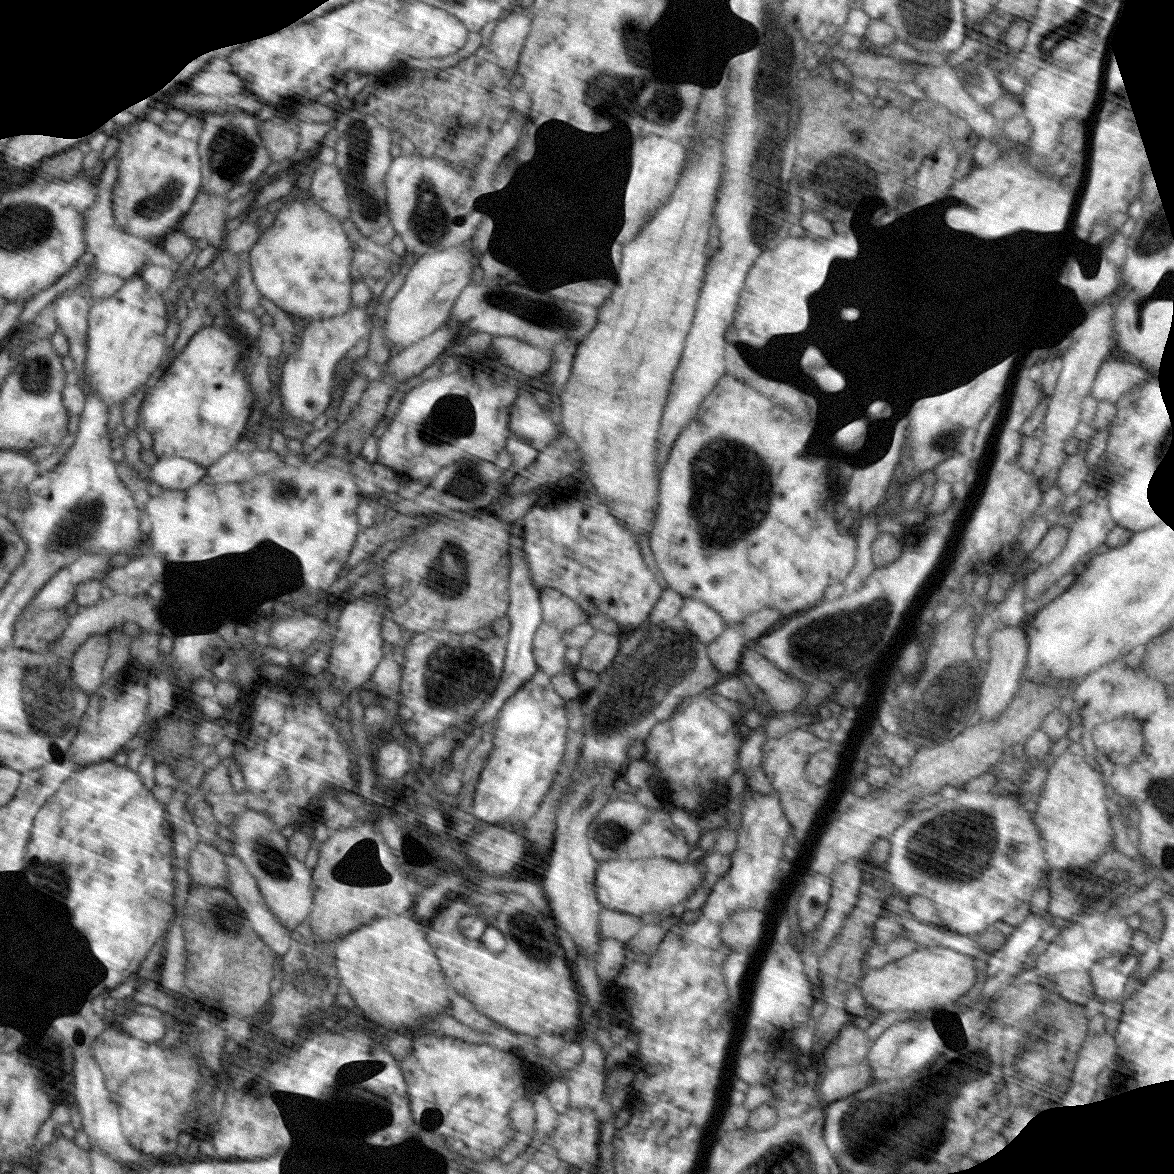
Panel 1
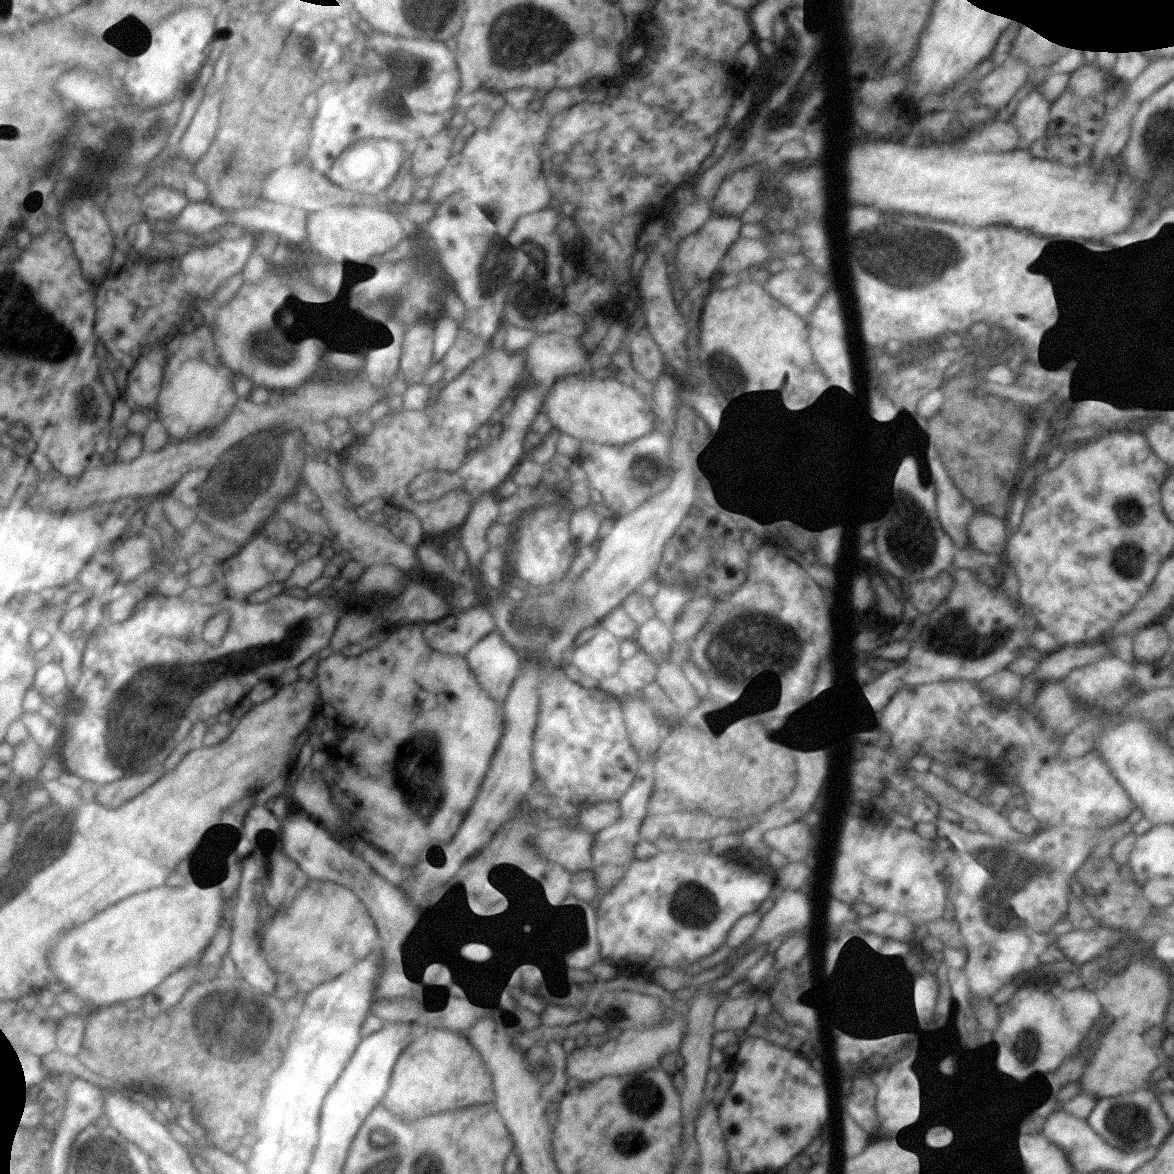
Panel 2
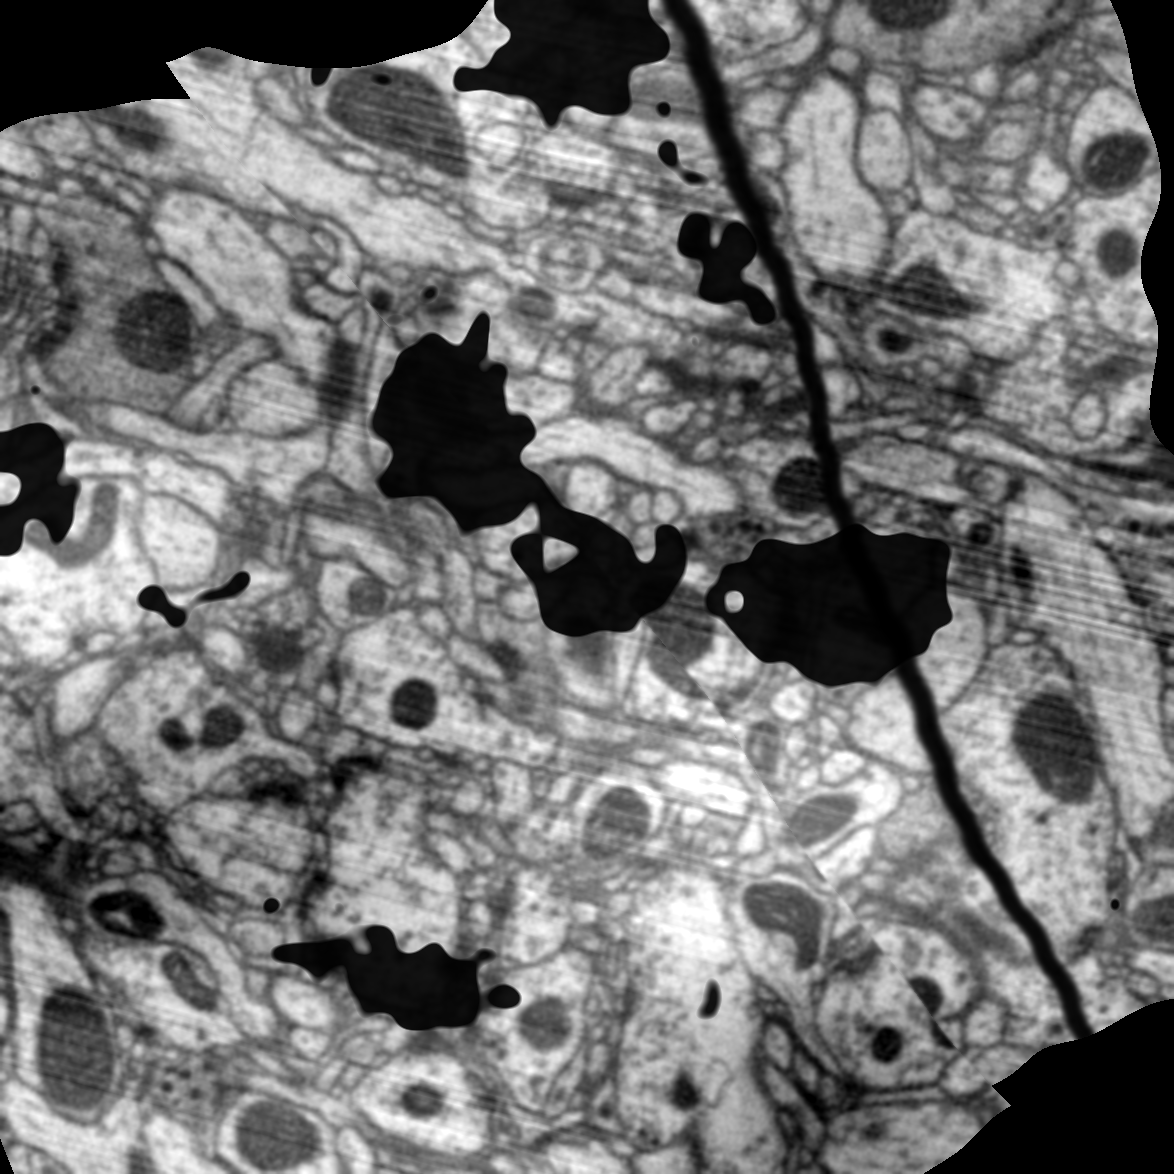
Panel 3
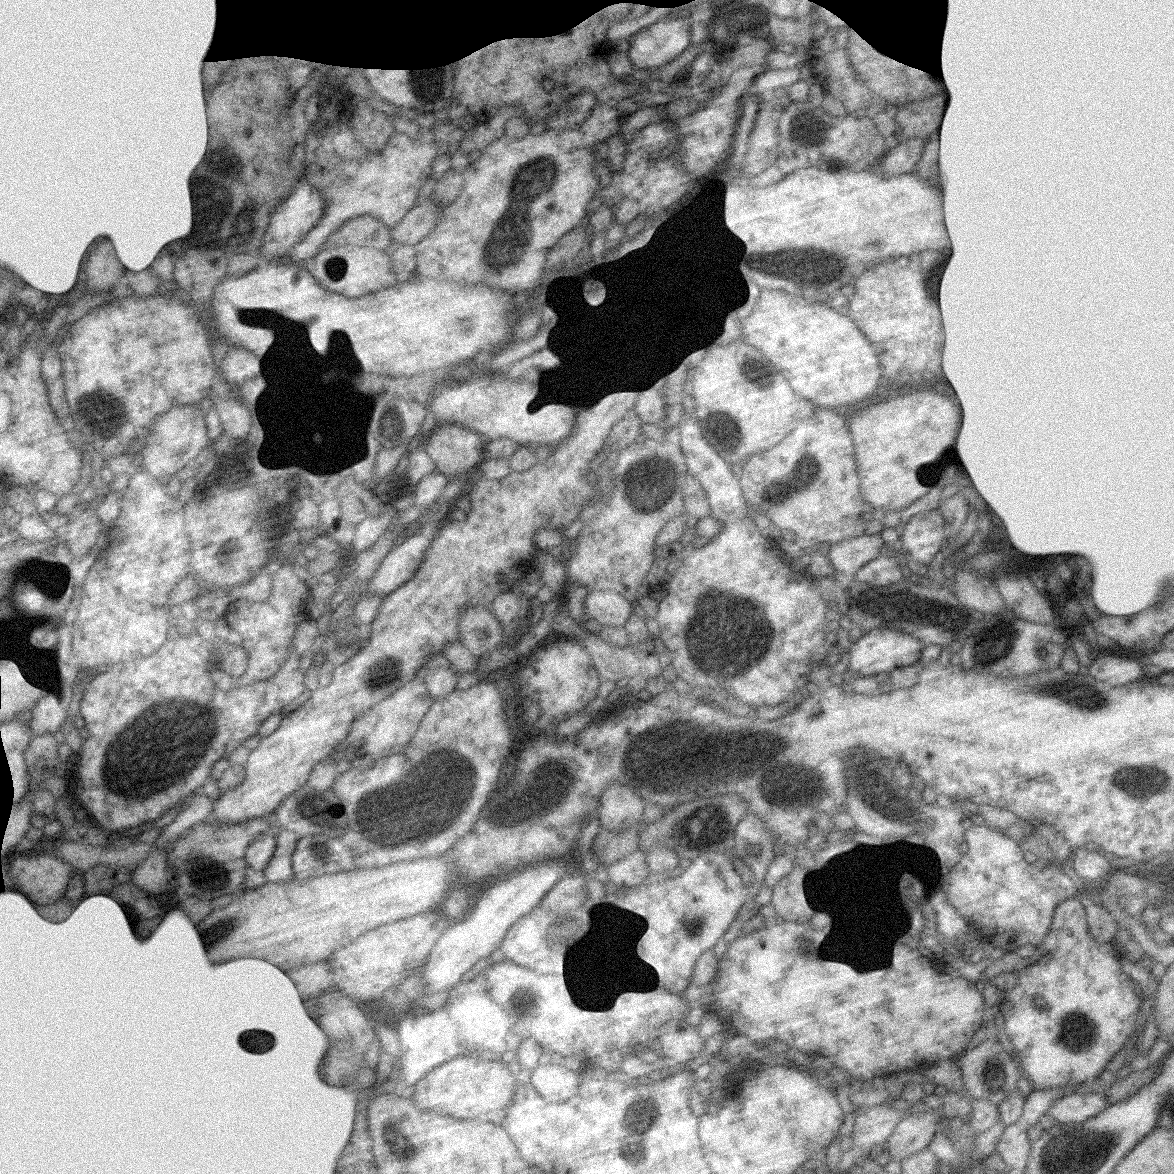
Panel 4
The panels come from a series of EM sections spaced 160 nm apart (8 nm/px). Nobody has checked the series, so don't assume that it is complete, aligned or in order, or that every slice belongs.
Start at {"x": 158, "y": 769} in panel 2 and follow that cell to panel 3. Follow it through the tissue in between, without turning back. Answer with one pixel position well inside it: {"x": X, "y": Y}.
{"x": 281, "y": 104}

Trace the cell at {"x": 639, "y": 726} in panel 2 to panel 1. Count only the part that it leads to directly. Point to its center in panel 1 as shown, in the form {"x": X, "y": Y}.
{"x": 557, "y": 608}

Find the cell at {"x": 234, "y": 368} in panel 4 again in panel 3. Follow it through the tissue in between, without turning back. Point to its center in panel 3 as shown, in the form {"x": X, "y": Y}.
{"x": 762, "y": 109}

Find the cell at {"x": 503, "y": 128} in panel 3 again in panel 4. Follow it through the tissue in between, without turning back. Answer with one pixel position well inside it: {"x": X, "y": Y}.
{"x": 268, "y": 629}

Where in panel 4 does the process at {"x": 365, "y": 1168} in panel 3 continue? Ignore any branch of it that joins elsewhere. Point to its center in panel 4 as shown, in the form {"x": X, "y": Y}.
{"x": 1074, "y": 1109}

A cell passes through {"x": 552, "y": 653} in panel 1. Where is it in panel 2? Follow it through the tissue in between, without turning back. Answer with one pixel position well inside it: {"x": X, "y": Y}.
{"x": 653, "y": 638}

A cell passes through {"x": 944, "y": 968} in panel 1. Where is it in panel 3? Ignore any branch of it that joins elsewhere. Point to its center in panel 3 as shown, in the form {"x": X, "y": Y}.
{"x": 884, "y": 162}

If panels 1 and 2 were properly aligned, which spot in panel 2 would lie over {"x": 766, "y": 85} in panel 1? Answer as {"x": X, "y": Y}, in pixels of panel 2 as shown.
{"x": 268, "y": 1148}

